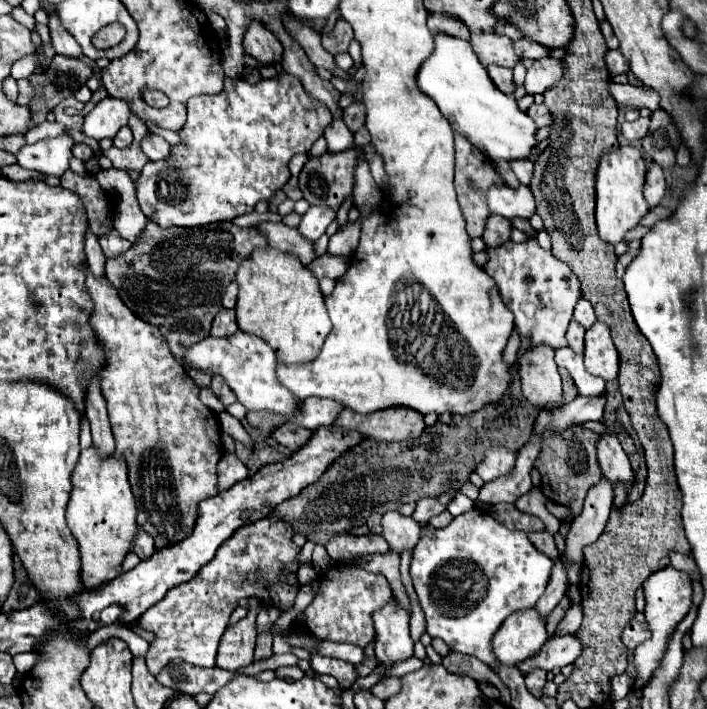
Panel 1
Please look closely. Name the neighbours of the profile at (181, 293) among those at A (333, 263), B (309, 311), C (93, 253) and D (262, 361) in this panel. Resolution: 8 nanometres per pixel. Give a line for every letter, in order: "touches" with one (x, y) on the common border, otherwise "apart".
A: apart
B: touches (246, 257)
C: touches (104, 266)
D: touches (192, 366)

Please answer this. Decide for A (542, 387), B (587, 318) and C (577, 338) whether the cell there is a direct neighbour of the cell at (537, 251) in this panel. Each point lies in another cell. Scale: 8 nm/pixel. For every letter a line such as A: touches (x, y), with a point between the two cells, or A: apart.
A: touches (542, 346)
B: touches (574, 307)
C: touches (565, 333)

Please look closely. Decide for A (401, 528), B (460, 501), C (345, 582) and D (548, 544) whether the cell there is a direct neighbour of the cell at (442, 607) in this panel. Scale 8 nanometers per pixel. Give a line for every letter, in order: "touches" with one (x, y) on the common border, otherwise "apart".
A: touches (419, 537)
B: touches (463, 513)
C: apart
D: touches (539, 548)

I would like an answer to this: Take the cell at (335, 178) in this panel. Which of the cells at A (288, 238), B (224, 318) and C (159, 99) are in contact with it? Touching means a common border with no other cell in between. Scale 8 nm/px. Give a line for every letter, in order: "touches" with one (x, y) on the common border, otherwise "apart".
A: apart
B: apart
C: apart

